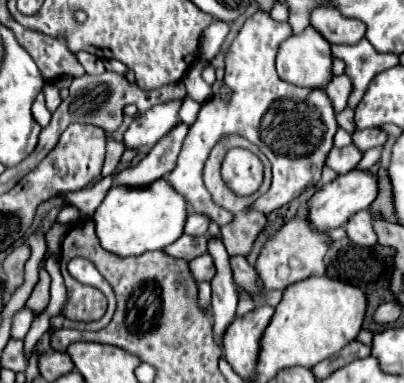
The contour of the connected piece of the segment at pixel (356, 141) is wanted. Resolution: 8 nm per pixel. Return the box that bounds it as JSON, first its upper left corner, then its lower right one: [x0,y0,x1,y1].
[352,128,386,152]

